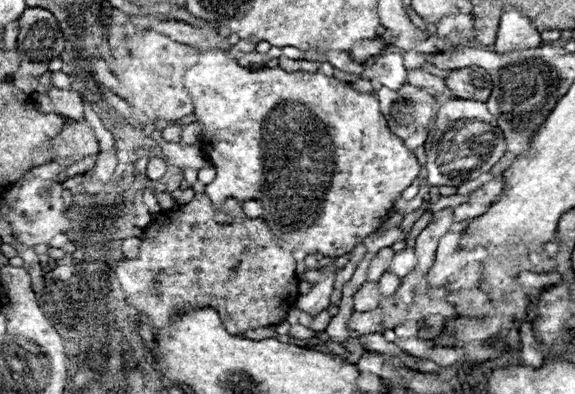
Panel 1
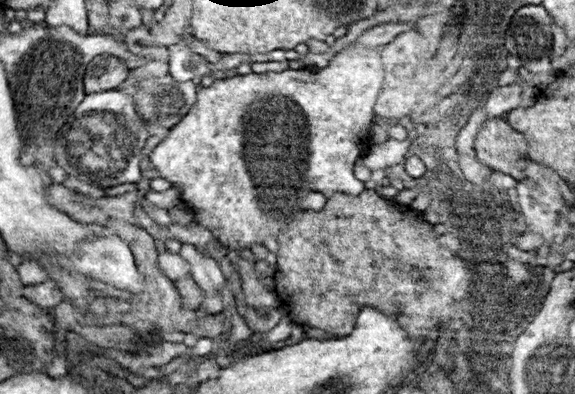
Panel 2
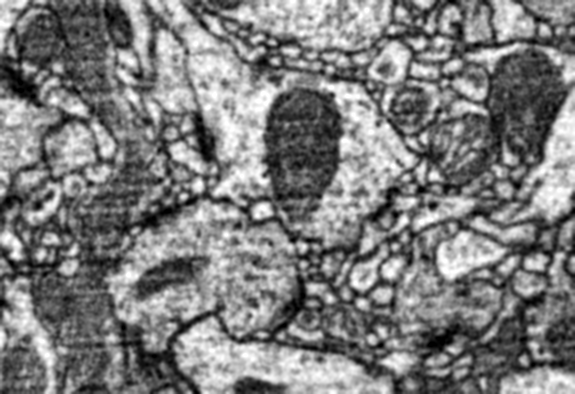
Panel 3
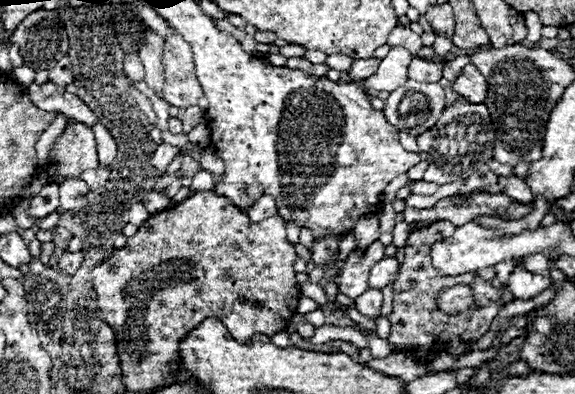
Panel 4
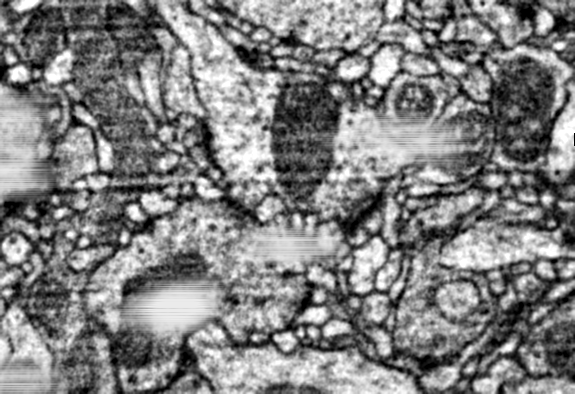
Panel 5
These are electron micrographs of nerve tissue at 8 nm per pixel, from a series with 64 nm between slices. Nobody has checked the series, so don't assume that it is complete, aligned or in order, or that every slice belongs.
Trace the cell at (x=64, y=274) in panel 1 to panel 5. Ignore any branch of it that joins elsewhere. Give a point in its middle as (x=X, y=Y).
(x=78, y=261)

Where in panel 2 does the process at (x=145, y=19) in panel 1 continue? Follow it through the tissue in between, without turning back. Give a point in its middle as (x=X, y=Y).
(x=380, y=36)

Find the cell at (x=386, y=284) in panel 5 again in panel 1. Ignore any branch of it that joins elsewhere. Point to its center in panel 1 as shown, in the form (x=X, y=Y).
(x=404, y=262)

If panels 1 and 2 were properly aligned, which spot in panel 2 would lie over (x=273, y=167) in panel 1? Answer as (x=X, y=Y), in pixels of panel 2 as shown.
(x=300, y=159)

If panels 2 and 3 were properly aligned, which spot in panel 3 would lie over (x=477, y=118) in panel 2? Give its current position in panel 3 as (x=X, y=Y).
(x=93, y=116)

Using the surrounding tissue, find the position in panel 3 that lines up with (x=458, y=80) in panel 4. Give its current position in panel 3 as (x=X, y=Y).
(x=460, y=77)

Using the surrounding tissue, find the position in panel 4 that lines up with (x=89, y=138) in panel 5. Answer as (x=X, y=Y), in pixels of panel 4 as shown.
(x=90, y=138)

